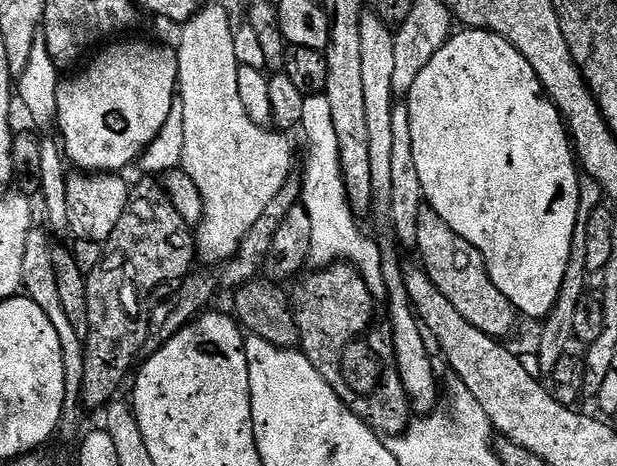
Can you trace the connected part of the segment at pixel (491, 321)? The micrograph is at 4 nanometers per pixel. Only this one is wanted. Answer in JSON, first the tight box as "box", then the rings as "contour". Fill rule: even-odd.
{"box":[416,206,520,338],"contour":[[[428,206],[420,210],[420,227],[416,233],[416,242],[418,243],[417,255],[422,255],[420,261],[421,267],[432,278],[436,290],[460,310],[460,318],[472,322],[476,330],[495,338],[506,338],[506,335],[517,326],[520,321],[519,313],[515,312],[512,302],[496,290],[492,278],[486,269],[486,263],[480,253],[475,250],[468,241],[460,238],[436,210]]]}

